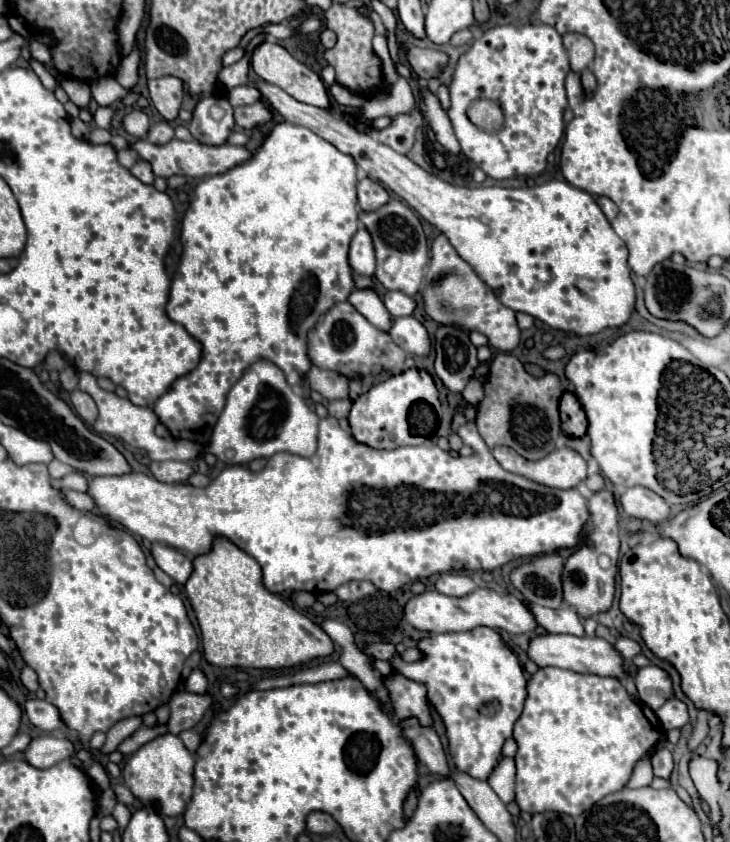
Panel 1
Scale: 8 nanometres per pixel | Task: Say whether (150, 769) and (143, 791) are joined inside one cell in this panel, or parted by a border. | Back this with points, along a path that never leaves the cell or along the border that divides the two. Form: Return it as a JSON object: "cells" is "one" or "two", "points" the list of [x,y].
{"cells":"one","points":[[145,780]]}

